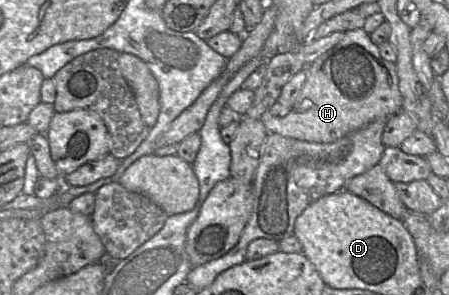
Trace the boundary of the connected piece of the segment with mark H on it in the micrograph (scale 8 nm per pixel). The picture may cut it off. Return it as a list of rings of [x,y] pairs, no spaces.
[[[362,28],[346,31],[340,42],[305,69],[306,81],[289,113],[282,118],[274,117],[266,111],[262,114],[260,120],[268,133],[312,143],[332,143],[378,119],[389,118],[402,110],[396,65],[381,57],[378,45],[370,40],[369,34]]]

